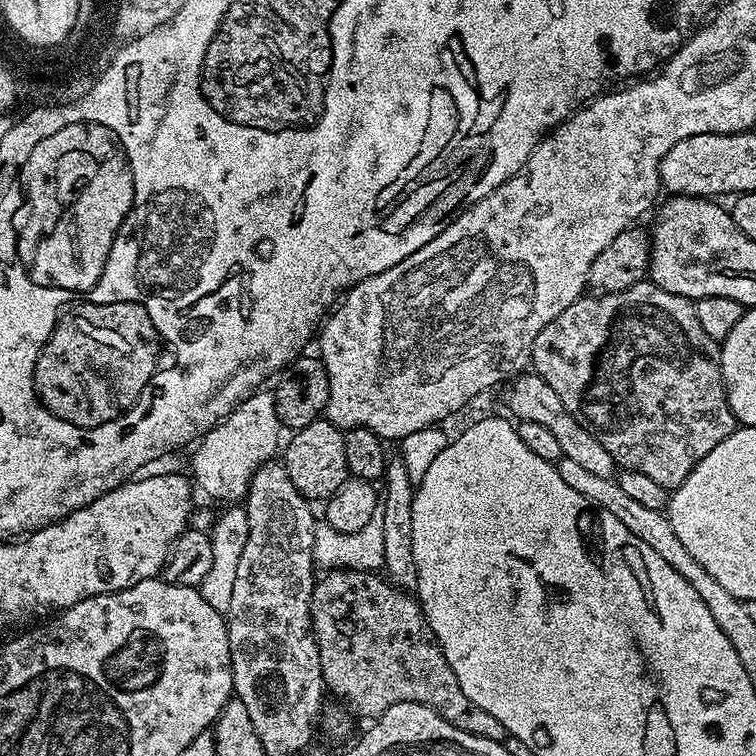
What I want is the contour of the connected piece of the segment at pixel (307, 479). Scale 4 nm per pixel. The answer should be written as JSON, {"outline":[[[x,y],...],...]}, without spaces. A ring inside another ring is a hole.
{"outline":[[[321,418],[309,426],[297,429],[291,436],[293,437],[289,442],[287,439],[282,450],[282,463],[287,470],[287,476],[308,501],[326,502],[342,486],[342,482],[349,479],[346,454],[343,453],[344,432],[327,418]]]}

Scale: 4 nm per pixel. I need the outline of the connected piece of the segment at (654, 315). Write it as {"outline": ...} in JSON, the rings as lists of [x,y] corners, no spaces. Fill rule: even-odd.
{"outline":[[[641,282],[621,292],[585,294],[566,306],[566,310],[562,310],[562,314],[558,314],[558,318],[554,318],[554,322],[550,322],[550,326],[546,326],[538,338],[534,338],[531,367],[535,375],[542,377],[554,389],[554,394],[562,398],[562,406],[566,406],[566,410],[570,410],[570,414],[574,414],[574,418],[578,418],[578,422],[582,422],[582,426],[586,426],[586,430],[590,430],[590,434],[602,442],[602,447],[621,469],[638,470],[669,490],[682,486],[694,466],[698,466],[698,462],[702,462],[702,458],[706,458],[706,454],[710,454],[718,442],[722,442],[738,427],[720,373],[720,344],[712,340],[706,330],[702,330],[693,301],[687,300],[685,296],[670,294],[651,282]]]}

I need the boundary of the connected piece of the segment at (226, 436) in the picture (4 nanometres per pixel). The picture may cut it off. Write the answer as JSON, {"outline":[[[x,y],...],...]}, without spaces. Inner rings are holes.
{"outline":[[[257,390],[253,392],[252,395],[242,400],[240,405],[222,422],[214,425],[205,436],[199,437],[198,443],[195,445],[195,448],[197,447],[196,453],[192,456],[193,473],[191,472],[191,475],[194,477],[195,487],[199,491],[201,488],[206,495],[213,496],[216,500],[228,500],[224,502],[243,501],[248,495],[248,487],[256,471],[263,464],[269,463],[275,457],[272,456],[275,452],[277,455],[278,449],[282,444],[280,432],[282,433],[282,425],[276,413],[275,395],[268,390]]]}

